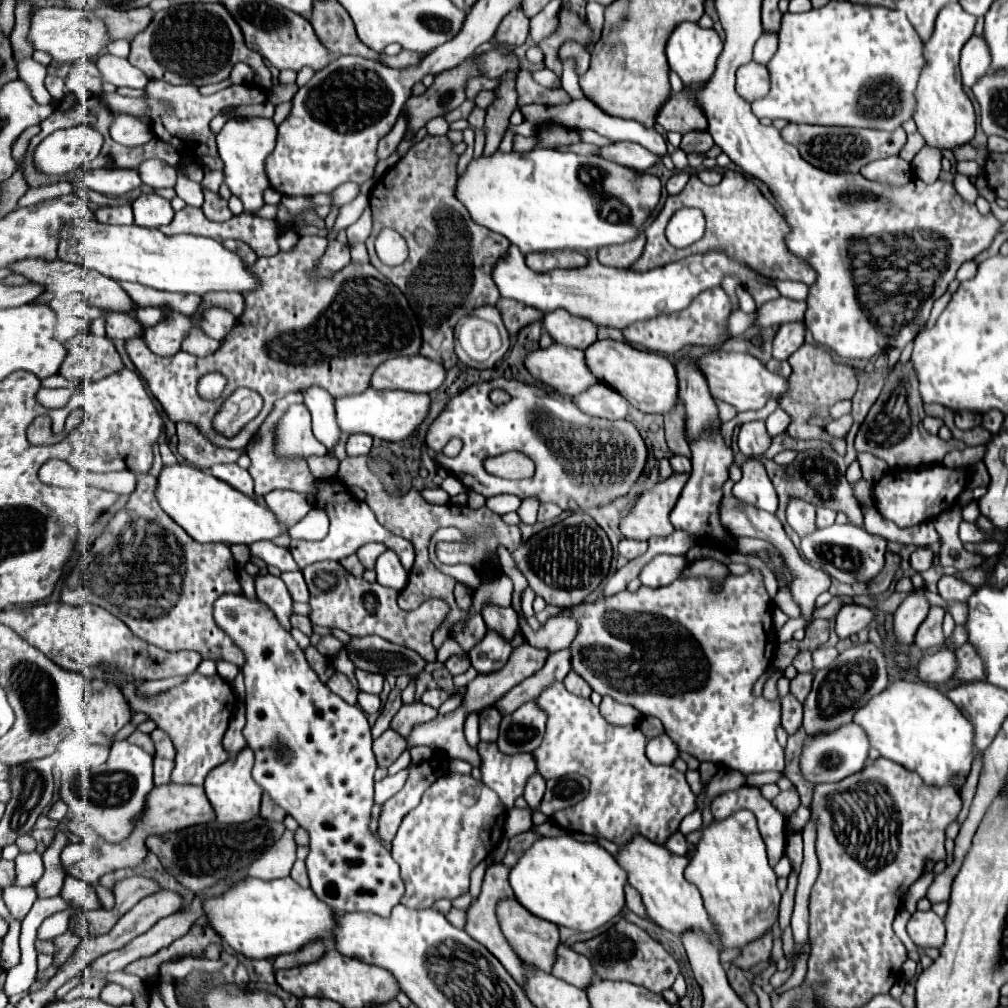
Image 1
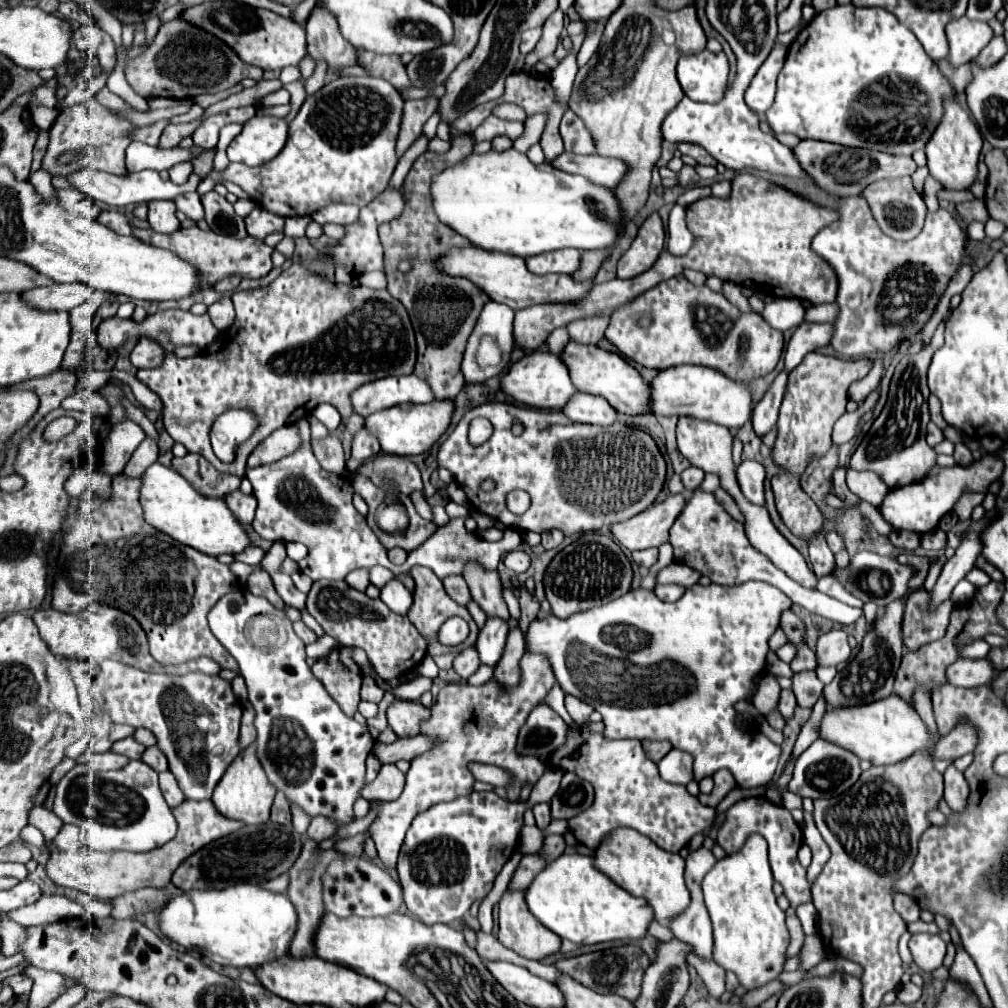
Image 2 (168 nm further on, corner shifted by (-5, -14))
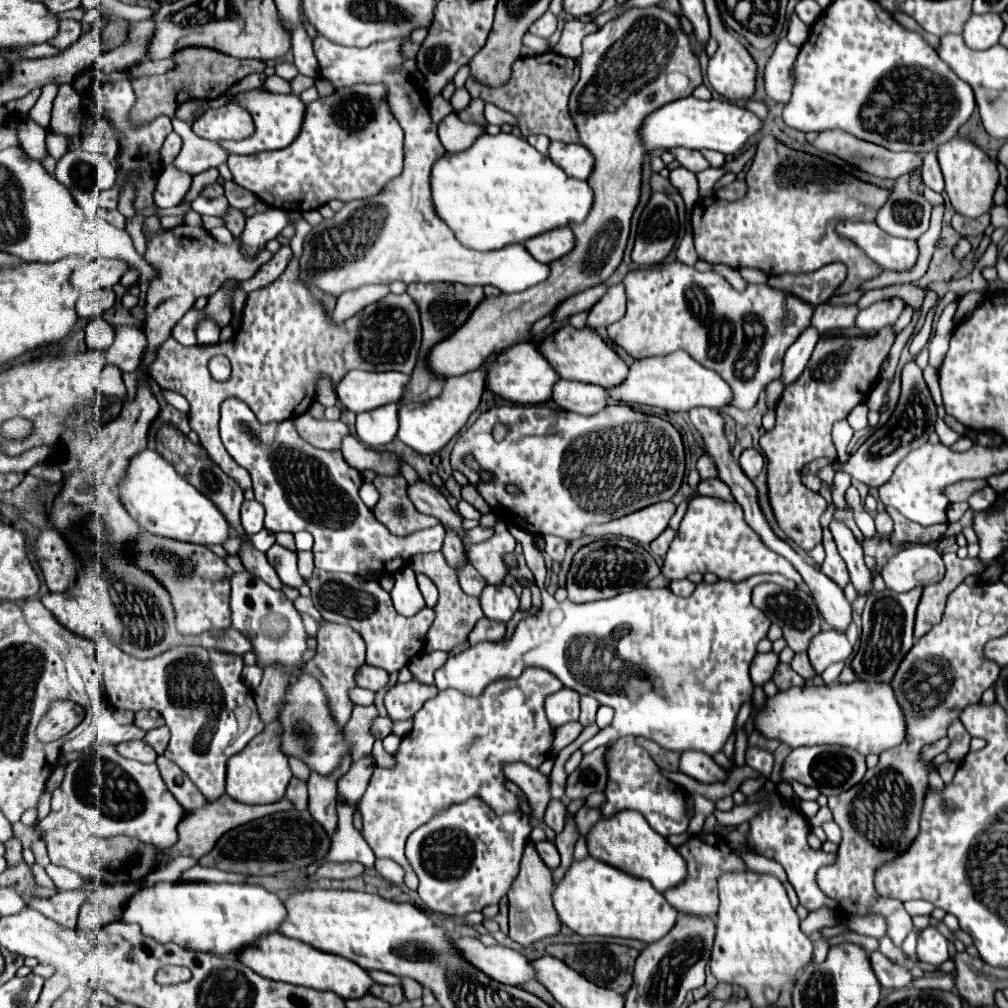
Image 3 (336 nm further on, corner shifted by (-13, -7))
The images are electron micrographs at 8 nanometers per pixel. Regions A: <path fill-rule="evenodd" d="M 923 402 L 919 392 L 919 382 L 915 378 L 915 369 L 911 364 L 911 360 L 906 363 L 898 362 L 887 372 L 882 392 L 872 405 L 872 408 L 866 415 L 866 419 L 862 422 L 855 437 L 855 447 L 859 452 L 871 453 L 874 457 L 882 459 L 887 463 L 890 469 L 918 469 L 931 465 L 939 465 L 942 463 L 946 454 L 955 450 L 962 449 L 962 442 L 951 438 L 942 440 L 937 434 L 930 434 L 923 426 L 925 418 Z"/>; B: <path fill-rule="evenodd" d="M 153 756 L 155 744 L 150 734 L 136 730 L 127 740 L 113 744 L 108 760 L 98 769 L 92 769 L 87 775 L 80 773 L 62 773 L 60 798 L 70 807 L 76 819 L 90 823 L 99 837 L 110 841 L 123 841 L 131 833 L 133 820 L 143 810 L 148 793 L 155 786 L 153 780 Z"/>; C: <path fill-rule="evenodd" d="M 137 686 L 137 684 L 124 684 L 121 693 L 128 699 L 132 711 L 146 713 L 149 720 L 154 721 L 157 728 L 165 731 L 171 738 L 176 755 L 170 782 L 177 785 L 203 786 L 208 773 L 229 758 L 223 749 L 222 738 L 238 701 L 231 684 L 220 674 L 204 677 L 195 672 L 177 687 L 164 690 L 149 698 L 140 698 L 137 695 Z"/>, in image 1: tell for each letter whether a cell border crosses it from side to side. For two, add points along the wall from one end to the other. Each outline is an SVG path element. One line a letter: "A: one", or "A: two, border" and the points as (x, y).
A: one
B: two, border (127, 740), (137, 744), (153, 755)
C: one

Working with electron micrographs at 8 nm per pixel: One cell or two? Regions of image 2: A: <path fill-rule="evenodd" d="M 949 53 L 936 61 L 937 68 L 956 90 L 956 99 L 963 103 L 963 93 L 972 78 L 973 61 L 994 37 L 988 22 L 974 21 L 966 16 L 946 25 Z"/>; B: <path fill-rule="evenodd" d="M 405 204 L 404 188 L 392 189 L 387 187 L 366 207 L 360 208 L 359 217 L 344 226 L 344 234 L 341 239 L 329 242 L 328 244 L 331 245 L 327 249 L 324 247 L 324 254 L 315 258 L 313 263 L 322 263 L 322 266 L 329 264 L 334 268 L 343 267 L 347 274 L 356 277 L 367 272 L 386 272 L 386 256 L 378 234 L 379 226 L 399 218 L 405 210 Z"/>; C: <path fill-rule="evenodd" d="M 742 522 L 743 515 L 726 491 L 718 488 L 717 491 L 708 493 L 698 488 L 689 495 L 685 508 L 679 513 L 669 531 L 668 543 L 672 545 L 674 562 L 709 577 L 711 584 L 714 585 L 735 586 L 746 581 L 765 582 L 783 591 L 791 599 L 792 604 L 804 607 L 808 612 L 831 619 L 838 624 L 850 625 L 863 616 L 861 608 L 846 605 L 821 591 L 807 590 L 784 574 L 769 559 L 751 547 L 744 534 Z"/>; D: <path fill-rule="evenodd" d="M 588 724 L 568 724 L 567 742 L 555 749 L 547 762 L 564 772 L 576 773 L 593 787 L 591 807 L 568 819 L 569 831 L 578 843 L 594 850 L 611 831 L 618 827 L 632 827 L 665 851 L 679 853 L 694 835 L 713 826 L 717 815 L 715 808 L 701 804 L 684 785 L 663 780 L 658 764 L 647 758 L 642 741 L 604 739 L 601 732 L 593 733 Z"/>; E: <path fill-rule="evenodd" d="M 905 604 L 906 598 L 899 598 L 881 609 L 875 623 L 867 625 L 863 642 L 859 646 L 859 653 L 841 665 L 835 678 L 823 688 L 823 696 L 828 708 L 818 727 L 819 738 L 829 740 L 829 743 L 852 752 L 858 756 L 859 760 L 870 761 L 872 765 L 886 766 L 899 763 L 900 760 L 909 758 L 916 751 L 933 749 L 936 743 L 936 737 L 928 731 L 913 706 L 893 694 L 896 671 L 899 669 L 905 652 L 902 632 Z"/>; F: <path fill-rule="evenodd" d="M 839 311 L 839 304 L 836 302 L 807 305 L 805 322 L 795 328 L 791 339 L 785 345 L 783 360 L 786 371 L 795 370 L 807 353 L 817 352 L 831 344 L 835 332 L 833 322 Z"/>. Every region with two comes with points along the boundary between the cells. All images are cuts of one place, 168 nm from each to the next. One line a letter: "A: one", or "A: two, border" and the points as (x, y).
A: two, border (946, 57), (953, 65), (966, 62), (972, 63)
B: one
C: two, border (712, 492), (718, 504), (733, 518), (741, 522)
D: one
E: two, border (892, 694), (863, 704), (834, 705), (828, 708)
F: two, border (805, 322), (830, 321), (832, 323)

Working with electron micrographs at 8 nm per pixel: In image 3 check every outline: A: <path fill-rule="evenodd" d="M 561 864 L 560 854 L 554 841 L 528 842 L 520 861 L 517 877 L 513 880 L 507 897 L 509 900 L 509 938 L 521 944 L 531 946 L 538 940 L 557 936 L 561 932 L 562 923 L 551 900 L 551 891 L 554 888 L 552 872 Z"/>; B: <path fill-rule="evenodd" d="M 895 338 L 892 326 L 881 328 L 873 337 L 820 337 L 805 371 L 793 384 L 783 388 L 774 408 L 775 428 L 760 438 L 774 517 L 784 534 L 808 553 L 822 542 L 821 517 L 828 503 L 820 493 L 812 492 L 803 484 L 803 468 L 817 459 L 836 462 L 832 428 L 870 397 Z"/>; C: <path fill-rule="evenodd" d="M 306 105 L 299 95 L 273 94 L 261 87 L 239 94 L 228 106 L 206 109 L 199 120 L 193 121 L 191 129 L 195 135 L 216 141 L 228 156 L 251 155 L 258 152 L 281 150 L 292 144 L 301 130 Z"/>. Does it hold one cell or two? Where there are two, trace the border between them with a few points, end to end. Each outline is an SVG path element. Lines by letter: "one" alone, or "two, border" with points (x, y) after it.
A: two, border (534, 844), (542, 862), (551, 872)
B: one
C: two, border (235, 103), (242, 105), (252, 117), (252, 134), (242, 139), (220, 139), (216, 141)

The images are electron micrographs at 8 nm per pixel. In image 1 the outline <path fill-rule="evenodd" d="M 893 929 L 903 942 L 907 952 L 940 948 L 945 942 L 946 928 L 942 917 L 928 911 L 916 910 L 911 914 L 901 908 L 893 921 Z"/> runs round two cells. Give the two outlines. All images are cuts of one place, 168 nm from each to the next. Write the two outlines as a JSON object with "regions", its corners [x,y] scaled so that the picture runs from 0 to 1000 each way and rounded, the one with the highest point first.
{"regions":[[[[894,901],[892,906],[889,907],[889,911],[886,914],[886,922],[889,925],[890,930],[896,935],[897,939],[899,939],[900,944],[913,943],[909,938],[909,936],[905,934],[900,925],[900,917],[903,912],[904,906],[900,902]]],[[[925,902],[921,904],[909,903],[907,907],[904,907],[900,925],[913,943],[920,940],[933,940],[938,935],[937,913]]]]}

